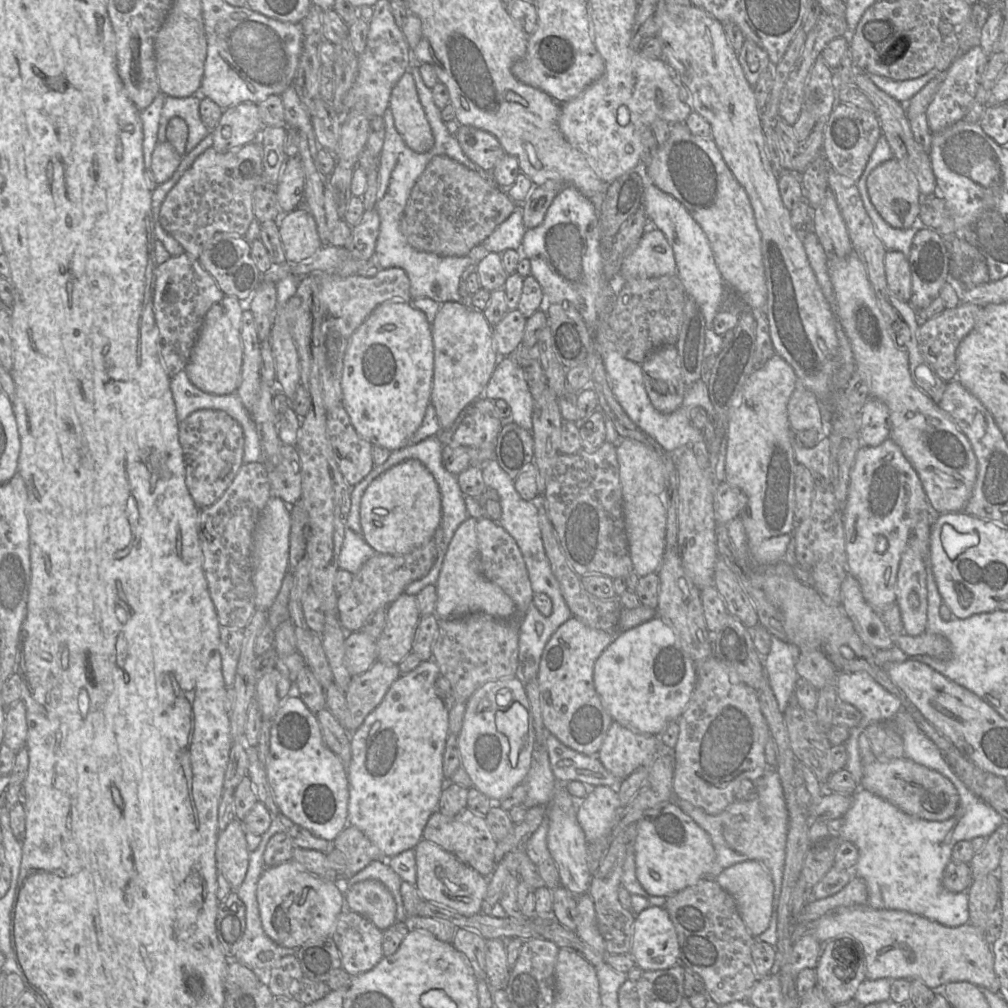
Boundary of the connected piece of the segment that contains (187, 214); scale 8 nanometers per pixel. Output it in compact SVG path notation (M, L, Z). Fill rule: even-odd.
M260 138L226 153L206 149L168 192L160 209L162 228L177 240L185 253L198 259L207 241L216 234L244 236L254 219L253 192L263 177L263 146Z

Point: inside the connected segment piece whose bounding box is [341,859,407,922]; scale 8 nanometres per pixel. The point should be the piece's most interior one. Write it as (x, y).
(378, 869)

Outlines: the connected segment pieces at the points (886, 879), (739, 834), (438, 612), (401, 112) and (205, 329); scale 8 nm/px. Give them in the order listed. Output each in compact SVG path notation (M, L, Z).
M905 709L899 710L889 721L903 739L904 757L913 762L935 770L948 778L959 794L959 805L952 817L944 821L929 821L910 816L887 800L867 791L858 789L853 795L849 810L842 817L843 824L834 835L841 841L853 843L858 849L858 861L854 875L864 880L867 886L867 905L874 909L902 910L922 915L947 927L958 927L968 923L968 893L950 892L942 885L943 871L952 859L952 849L959 841L971 841L976 837L990 836L1004 821L1003 817L990 805L975 796L953 773L942 752L918 727Z
M768 769L755 784L756 797L746 802L733 802L718 815L707 814L703 809L687 801L674 798L674 802L690 816L710 836L716 857L707 874L715 879L725 869L743 861L758 861L770 873L774 885L773 912L766 931L756 939L773 947L777 944L778 904L782 890L786 841L788 831L788 812L783 788L776 769Z
M468 517L459 525L448 545L435 584L437 602L434 614L439 620L475 612L486 613L496 619L509 618L514 614L515 604L510 596L497 584L486 579L480 570L476 523L475 517Z
M406 71L394 85L389 108L397 131L411 150L423 153L433 147L431 127L419 101L411 72Z
M224 296L206 313L203 325L185 367L190 381L200 390L225 395L236 393L242 372L241 325L244 303L235 296Z

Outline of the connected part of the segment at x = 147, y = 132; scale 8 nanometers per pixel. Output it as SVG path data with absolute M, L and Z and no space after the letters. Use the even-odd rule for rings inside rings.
M159 92L152 103L140 112L143 125L143 157L145 169L151 169L152 154L158 143L158 130L166 94Z

